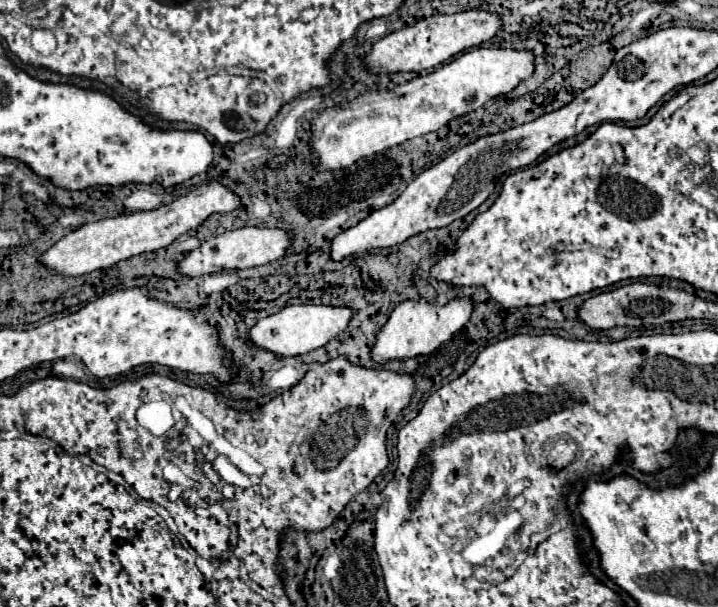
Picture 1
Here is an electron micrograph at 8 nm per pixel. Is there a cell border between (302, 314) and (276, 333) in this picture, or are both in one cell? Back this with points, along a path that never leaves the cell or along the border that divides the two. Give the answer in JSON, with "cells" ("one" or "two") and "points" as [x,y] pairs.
{"cells":"one","points":[[290,329]]}

